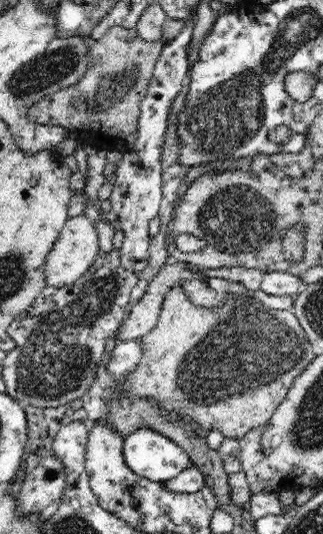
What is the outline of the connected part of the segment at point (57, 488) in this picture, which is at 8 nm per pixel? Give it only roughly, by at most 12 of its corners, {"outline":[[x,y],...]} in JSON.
{"outline":[[57,455],[41,457],[19,491],[21,514],[41,512],[66,492]]}

